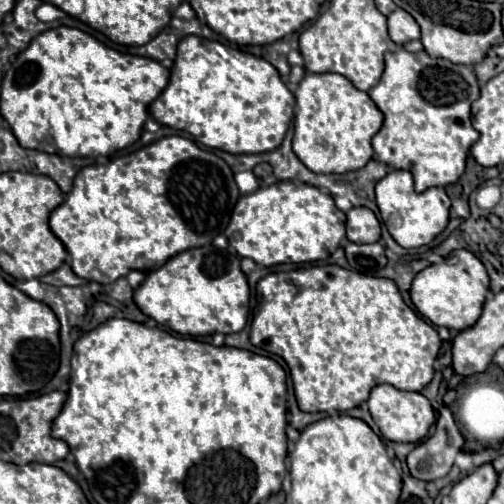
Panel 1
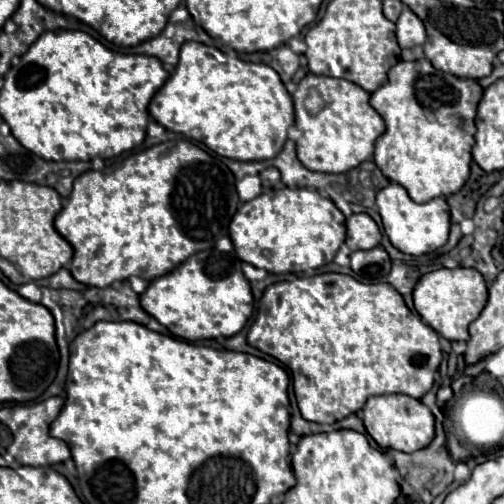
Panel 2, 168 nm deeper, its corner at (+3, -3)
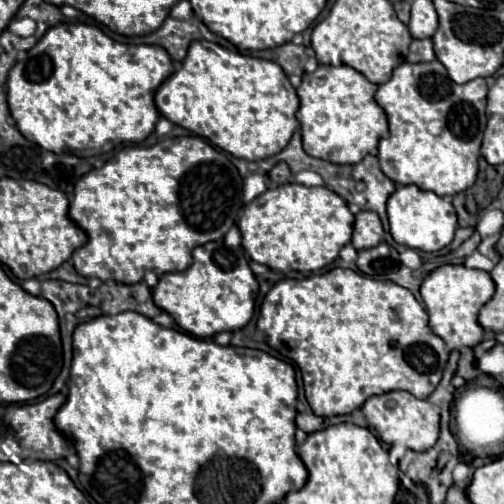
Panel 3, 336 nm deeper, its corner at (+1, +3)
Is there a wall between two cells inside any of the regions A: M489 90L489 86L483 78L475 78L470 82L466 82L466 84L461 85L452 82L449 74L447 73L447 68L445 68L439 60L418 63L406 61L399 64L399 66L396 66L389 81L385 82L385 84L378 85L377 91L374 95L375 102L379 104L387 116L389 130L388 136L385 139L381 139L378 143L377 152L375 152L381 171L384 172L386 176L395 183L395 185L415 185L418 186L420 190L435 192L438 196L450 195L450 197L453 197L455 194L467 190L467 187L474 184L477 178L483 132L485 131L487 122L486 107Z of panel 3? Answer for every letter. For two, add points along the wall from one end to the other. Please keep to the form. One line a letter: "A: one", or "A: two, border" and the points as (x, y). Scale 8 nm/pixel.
A: one

